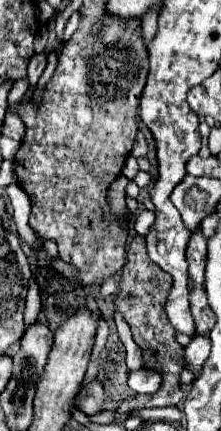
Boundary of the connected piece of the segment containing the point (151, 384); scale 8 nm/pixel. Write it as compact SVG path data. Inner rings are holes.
M145 367L129 375L129 387L131 387L135 393L153 395L153 393L157 393L157 389L161 387L161 383L163 383L163 375L157 373L157 371L145 369Z

